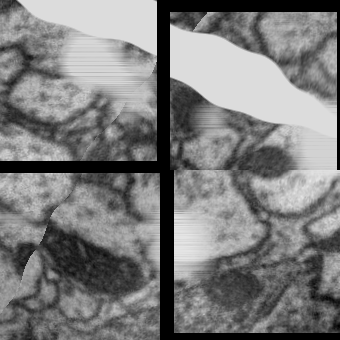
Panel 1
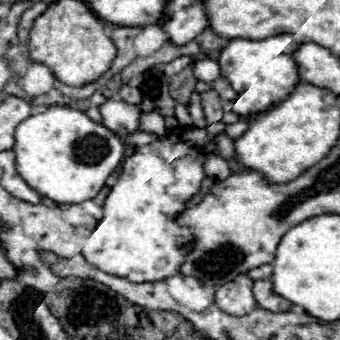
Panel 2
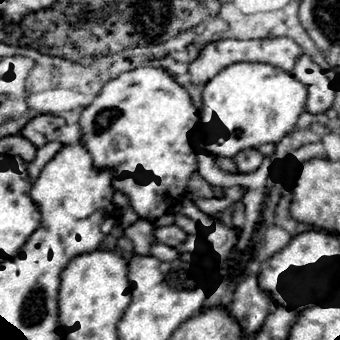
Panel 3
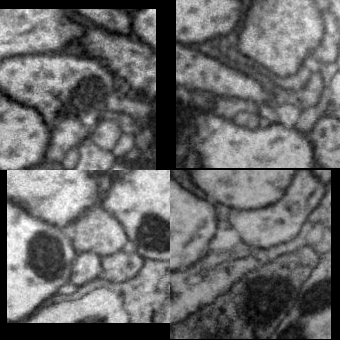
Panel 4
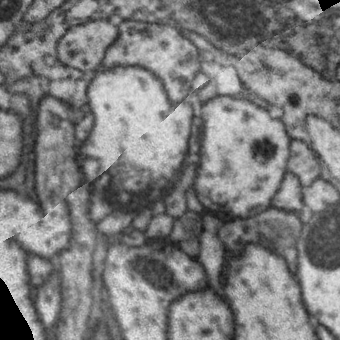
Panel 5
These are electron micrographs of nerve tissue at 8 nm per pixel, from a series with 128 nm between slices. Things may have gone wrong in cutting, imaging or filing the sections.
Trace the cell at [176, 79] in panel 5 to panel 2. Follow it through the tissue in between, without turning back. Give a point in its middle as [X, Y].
[4, 165]

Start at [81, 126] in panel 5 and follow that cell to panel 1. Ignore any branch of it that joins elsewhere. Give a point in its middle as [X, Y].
[213, 150]

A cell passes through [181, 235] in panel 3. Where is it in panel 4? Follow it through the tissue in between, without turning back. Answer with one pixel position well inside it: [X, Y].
[108, 133]

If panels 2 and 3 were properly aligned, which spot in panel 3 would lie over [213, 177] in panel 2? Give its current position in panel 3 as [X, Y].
[131, 207]

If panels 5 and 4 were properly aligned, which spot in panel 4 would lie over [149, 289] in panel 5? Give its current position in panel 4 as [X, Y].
[53, 99]

